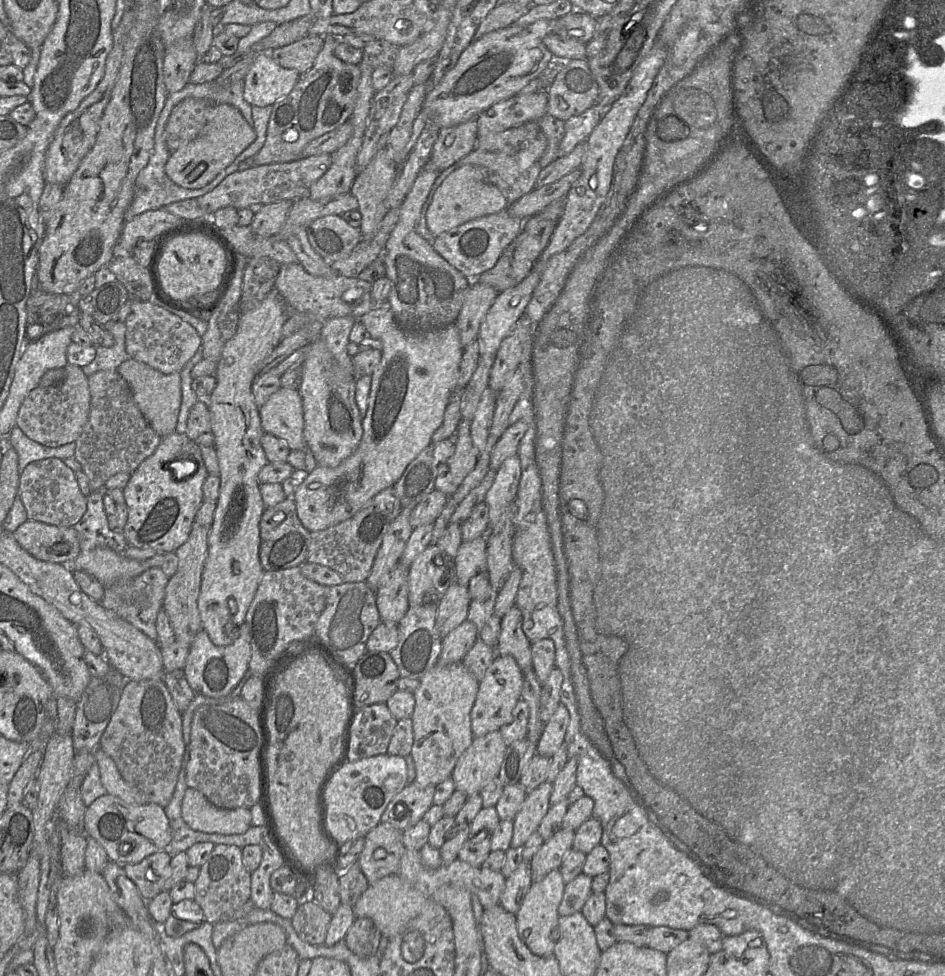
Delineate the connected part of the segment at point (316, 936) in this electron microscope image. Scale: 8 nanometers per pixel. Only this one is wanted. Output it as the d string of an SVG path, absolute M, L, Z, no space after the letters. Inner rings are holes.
M306 899L300 902L291 922L302 940L312 945L322 945L325 943L331 917L320 904Z

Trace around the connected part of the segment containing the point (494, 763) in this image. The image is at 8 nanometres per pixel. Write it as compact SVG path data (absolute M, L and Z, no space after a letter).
M500 731L474 737L471 745L458 759L452 772L451 776L456 790L465 793L467 796L480 794L480 791L488 783L498 777L507 747Z

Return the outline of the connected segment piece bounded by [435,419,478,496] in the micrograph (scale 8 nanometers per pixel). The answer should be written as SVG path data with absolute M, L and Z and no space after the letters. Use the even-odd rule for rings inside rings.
M462 419L453 437L454 453L435 481L435 490L452 496L462 484L465 477L473 470L478 458L478 451L473 445L471 421Z

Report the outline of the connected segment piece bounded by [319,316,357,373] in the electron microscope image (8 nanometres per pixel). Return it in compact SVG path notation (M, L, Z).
M349 316L329 318L323 322L319 334L340 367L348 373L354 373L352 357L347 353L347 344L349 343L349 334L356 320L356 318Z

